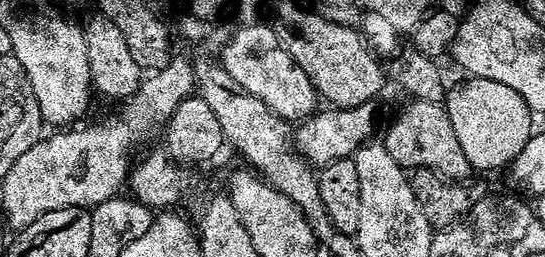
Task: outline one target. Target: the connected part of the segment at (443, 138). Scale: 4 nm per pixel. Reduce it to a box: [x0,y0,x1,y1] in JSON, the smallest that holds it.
[384,99,472,181]

